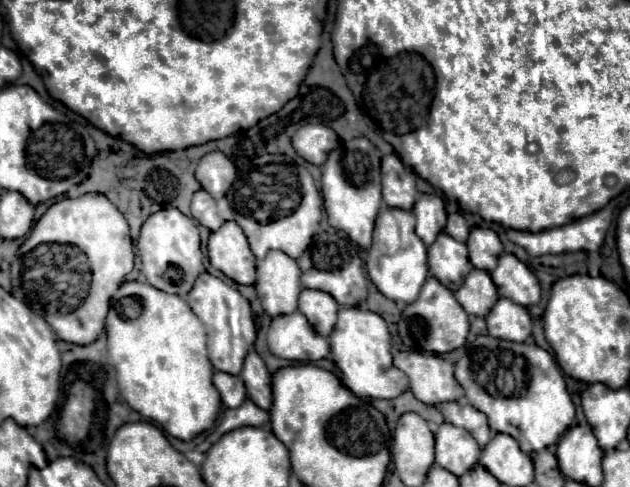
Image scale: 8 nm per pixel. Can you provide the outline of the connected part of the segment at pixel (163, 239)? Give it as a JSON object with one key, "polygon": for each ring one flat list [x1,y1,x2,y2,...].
{"polygon":[[163,208,151,214,143,226,139,240,135,242,141,256,141,272,147,282,163,292,185,296,197,276,203,272,203,254,199,248,199,230,191,218,181,214,177,208]]}

